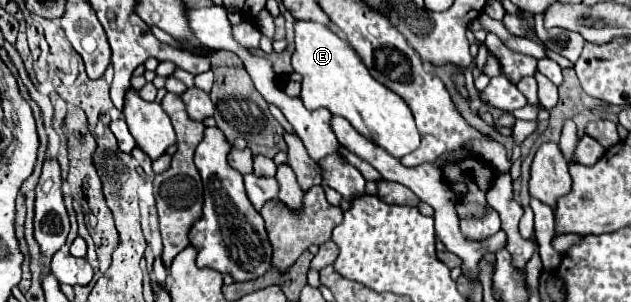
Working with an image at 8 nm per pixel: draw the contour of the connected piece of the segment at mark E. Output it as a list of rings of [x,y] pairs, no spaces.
[[[296,21],[294,43],[296,51],[292,55],[292,67],[304,77],[300,99],[306,109],[324,107],[332,115],[348,119],[358,133],[372,139],[396,159],[418,149],[420,135],[414,125],[410,107],[400,95],[386,89],[368,73],[366,65],[358,59],[356,51],[346,39],[336,35],[326,25]]]

